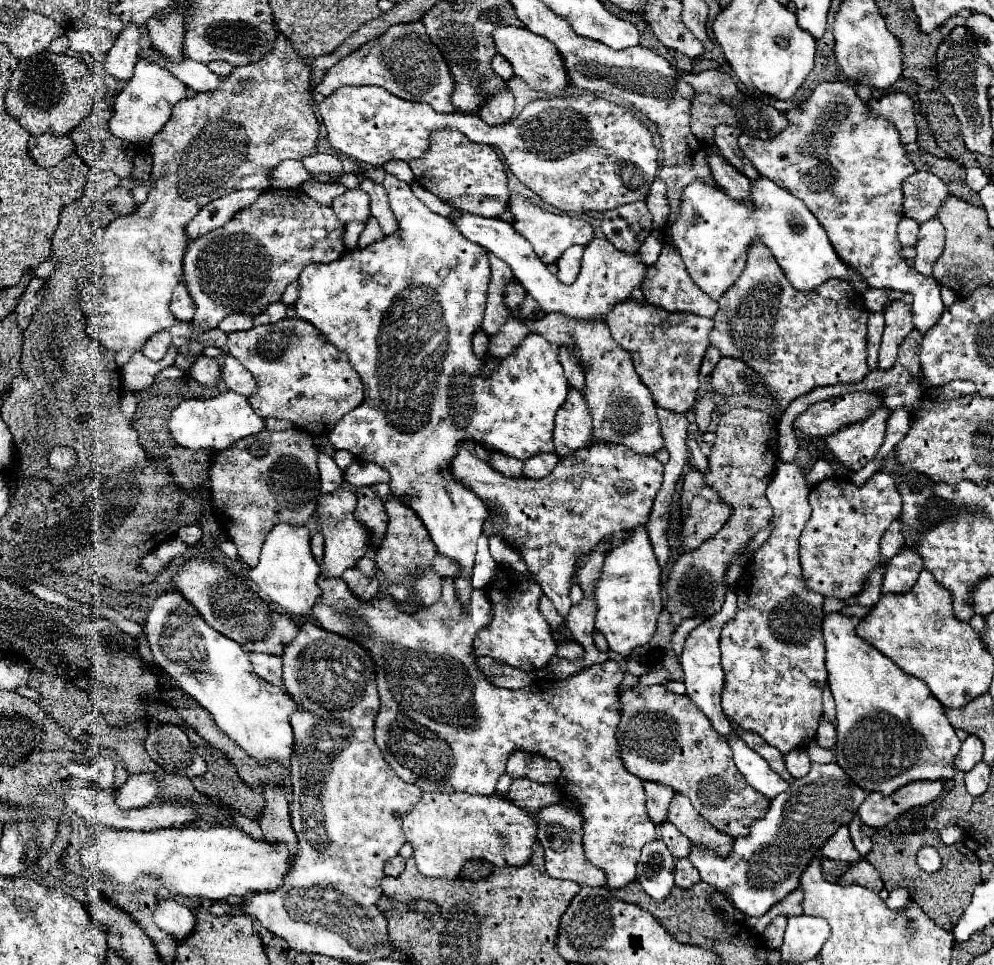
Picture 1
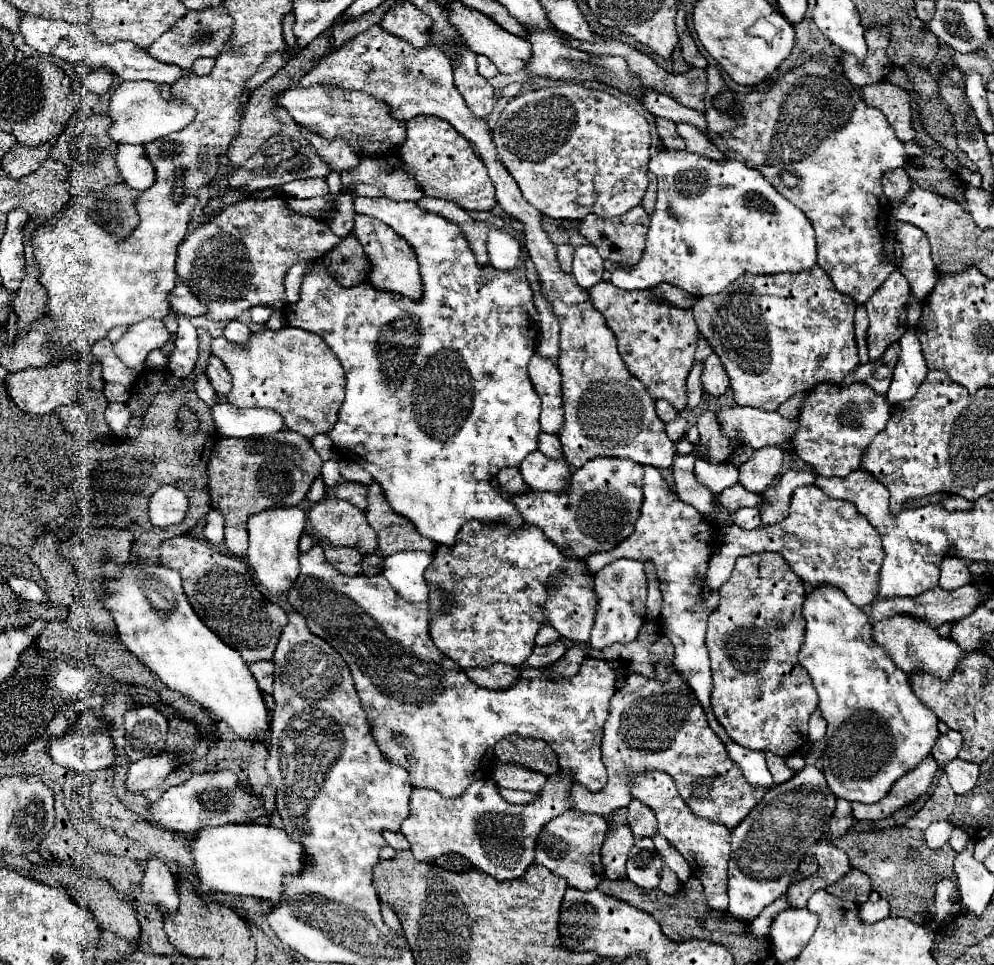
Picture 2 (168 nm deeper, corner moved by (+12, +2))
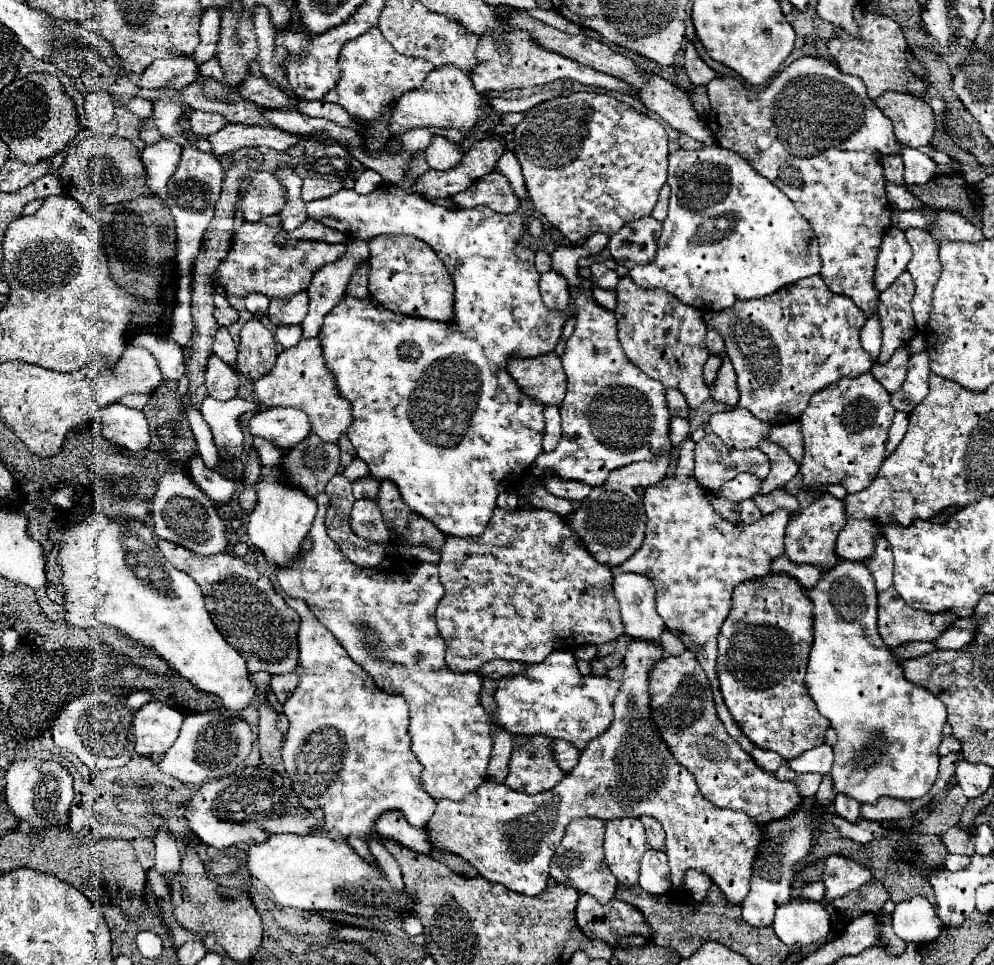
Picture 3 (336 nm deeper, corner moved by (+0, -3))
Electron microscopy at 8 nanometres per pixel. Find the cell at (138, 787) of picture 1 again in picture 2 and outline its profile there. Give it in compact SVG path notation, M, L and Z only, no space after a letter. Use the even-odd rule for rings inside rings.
M168 751L162 755L144 757L144 759L128 765L124 787L128 793L142 793L146 789L154 789L154 787L162 785L164 779L174 769L176 769L176 765L172 763Z

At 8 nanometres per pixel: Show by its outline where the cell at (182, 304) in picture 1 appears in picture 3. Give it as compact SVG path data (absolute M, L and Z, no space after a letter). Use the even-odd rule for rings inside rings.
M216 294L216 314L214 314L214 318L218 320L218 324L230 326L238 320L238 312L234 310L234 306L224 296Z

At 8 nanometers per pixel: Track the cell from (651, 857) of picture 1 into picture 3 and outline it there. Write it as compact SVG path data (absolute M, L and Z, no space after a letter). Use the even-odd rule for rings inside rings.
M646 850L640 860L640 880L638 884L652 894L666 894L670 890L670 868L668 858L660 850Z

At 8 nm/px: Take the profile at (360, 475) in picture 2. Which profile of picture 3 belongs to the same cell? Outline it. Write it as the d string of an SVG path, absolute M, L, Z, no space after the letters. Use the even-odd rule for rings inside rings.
M356 458L346 470L344 470L344 476L348 478L348 480L358 480L358 478L364 478L364 476L368 476L370 472L368 472L368 466L366 466L366 462L364 460L360 460L360 458Z

